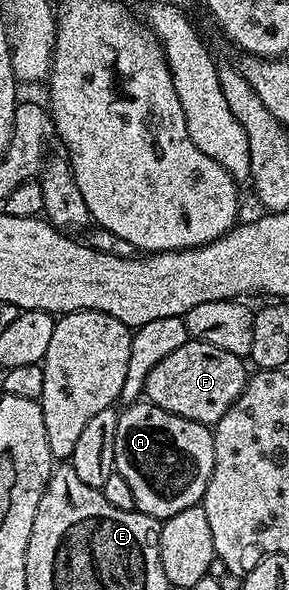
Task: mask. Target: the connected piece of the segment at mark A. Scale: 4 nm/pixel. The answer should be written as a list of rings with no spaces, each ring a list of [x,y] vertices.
[[[145,400],[129,403],[125,409],[119,413],[116,424],[114,469],[124,476],[124,480],[128,480],[128,488],[132,488],[134,497],[134,509],[139,514],[165,520],[176,516],[176,512],[184,512],[184,508],[199,505],[214,467],[214,436],[211,427],[172,412],[164,412],[164,408],[153,406]]]

